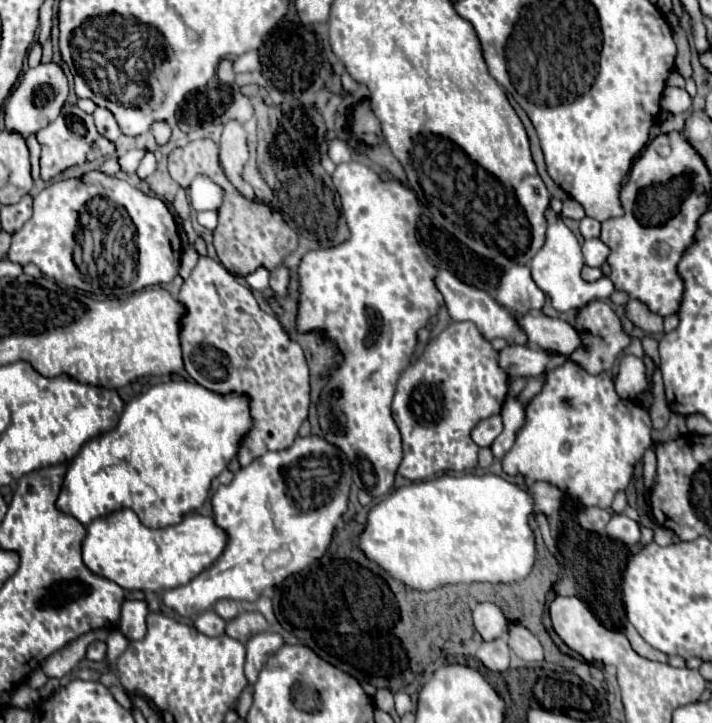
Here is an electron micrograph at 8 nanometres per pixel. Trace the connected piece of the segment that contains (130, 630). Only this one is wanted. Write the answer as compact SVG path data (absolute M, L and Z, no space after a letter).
M126 599L122 605L122 617L120 617L120 631L130 639L142 639L146 635L146 615L148 615L148 603L138 599Z

